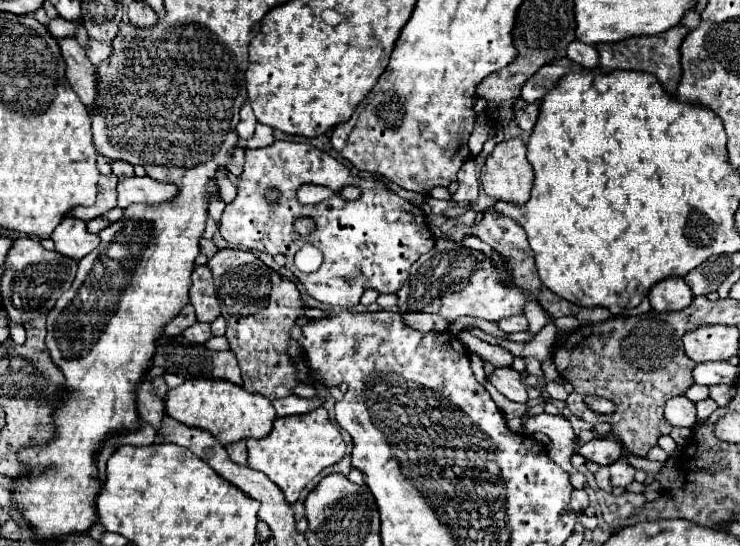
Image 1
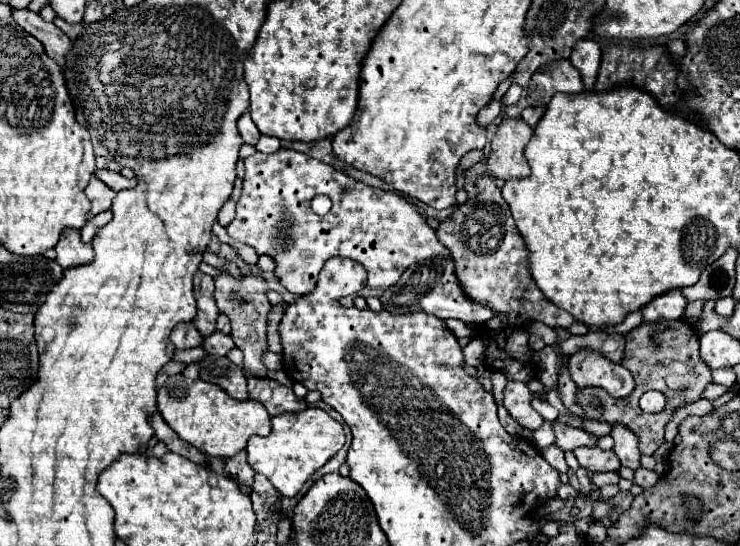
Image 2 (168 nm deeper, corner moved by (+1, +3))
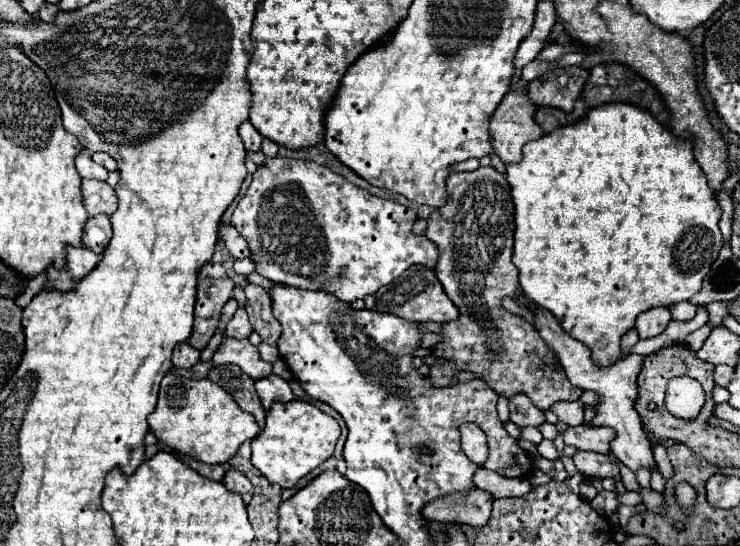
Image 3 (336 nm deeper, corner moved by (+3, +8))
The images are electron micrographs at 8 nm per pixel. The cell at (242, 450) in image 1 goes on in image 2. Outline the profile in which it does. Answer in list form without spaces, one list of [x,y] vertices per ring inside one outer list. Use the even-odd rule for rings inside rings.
[[[242,450],[238,456],[226,460],[226,474],[228,474],[230,478],[234,478],[234,482],[238,482],[240,486],[244,486],[248,492],[252,490],[254,474],[256,474],[256,472],[252,470],[252,466],[250,466],[248,460],[246,460],[246,450]]]

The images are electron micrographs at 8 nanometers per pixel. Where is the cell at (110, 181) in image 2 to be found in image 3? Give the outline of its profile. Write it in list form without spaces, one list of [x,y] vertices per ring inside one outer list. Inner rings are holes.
[[[84,149],[76,157],[76,169],[78,169],[80,177],[84,177],[84,179],[98,179],[98,181],[106,181],[108,179],[108,169],[98,165],[98,163],[94,163],[88,149]]]

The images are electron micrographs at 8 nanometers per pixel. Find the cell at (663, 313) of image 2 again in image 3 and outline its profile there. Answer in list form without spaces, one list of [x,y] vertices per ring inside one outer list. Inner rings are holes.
[[[656,307],[656,309],[648,309],[644,313],[640,313],[640,317],[636,317],[636,331],[640,333],[640,339],[646,339],[646,337],[654,337],[654,335],[660,335],[666,325],[670,323],[672,315],[670,315],[670,309],[668,307]]]

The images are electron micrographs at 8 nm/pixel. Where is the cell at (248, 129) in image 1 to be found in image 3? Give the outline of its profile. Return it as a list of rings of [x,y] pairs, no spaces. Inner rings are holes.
[[[244,121],[244,123],[240,125],[240,137],[242,137],[246,149],[250,149],[250,151],[258,151],[258,149],[260,149],[262,135],[252,127],[250,121]]]

